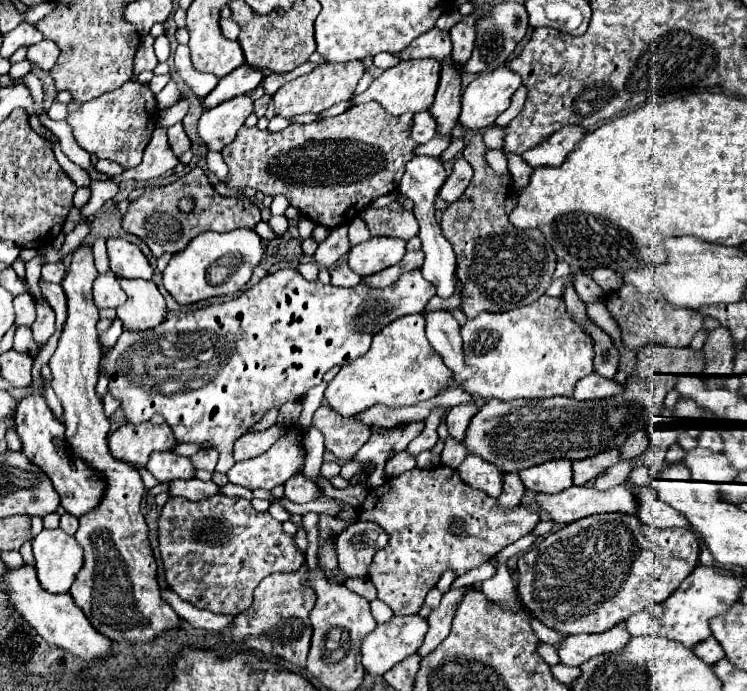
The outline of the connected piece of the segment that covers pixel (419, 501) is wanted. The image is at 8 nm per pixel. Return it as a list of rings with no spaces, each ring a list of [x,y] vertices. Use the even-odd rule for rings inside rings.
[[[444,465],[434,469],[412,469],[396,479],[388,479],[382,487],[370,489],[368,499],[360,509],[360,521],[378,523],[390,537],[388,547],[380,549],[368,567],[368,579],[376,585],[378,599],[382,599],[394,615],[418,615],[426,593],[438,583],[440,575],[448,567],[452,567],[456,575],[464,575],[466,571],[480,567],[506,545],[528,535],[538,525],[540,511],[524,505],[502,509],[496,499],[484,495],[484,491],[468,487],[458,477],[456,469]]]

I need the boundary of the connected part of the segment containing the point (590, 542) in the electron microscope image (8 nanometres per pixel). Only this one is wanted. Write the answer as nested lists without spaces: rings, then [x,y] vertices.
[[[594,515],[548,535],[518,559],[518,595],[524,607],[550,629],[564,635],[604,633],[652,603],[666,601],[696,569],[698,557],[700,543],[688,527],[654,529],[634,515]]]

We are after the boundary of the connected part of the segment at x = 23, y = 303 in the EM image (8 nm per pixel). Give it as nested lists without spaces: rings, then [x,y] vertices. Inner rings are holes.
[[[28,293],[14,297],[14,311],[18,325],[32,325],[36,319],[36,305],[32,299],[28,299]]]

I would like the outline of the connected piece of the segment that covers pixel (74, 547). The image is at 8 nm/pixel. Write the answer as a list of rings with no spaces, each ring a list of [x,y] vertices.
[[[44,529],[34,541],[38,581],[48,593],[68,593],[84,565],[82,547],[76,539],[60,529]]]

